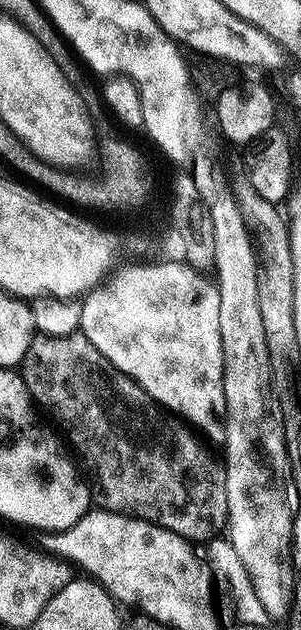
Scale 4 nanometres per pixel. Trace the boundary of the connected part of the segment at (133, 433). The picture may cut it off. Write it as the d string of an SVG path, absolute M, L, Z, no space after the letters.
M78 331L58 337L34 336L27 355L20 363L19 372L34 402L42 410L45 408L53 412L54 419L69 432L75 453L77 448L76 456L81 456L89 464L94 477L92 480L95 485L97 480L101 488L104 508L161 525L194 543L208 542L220 534L217 533L220 529L222 532L228 526L224 464L218 458L216 461L197 442L196 435L188 429L190 426L184 420L153 421L153 396L138 381L132 381L123 371L113 366L84 333Z

